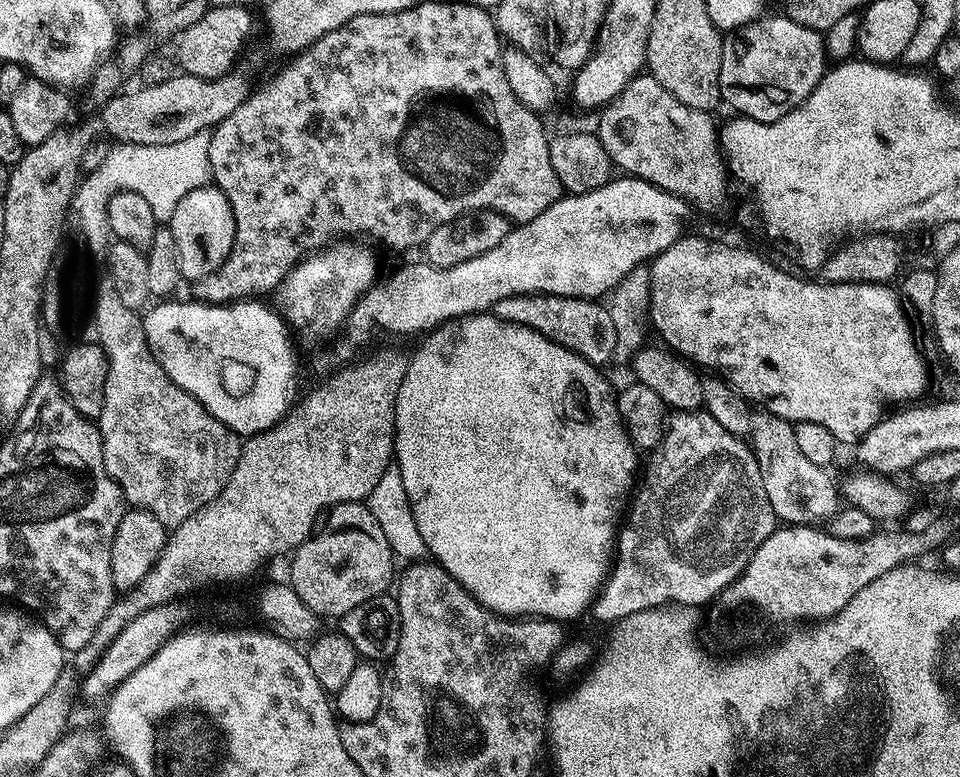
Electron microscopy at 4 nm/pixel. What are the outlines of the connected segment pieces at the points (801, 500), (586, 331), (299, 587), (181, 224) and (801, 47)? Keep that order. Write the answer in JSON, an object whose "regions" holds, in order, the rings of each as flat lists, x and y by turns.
{"regions":[[[763,410,757,411,753,418,750,447,756,455,758,470,762,474,762,486,766,486,766,498,770,498,770,506,777,521,788,526,820,526,823,520,831,521,840,511,842,492,836,489,828,468,814,466,814,462,809,462,802,455,802,449,794,439,795,429,796,425,790,420,771,416]],[[514,296,496,305,494,314,509,325,517,324,538,330,538,334,547,340,566,346,566,350,586,358,594,365,607,365,616,355,614,322,603,303,565,296]],[[364,502,336,505,323,517,318,531,296,547,290,559,292,589,322,618,345,616,354,606,385,595,394,584,392,547,382,534,382,526,378,526,378,518]],[[205,186,190,190,182,202,178,202,170,221,170,227,174,234,174,242,178,242,178,266,181,277,185,281,195,282,214,274,226,262,226,258,232,253,232,247,236,241,236,223,234,222,234,210,230,210,230,202,226,194,215,186]],[[786,14,767,16,724,36,720,67,721,101,725,105,729,104,733,113,757,120,759,124,769,124,794,110,816,89,826,71,826,40,821,33,794,22]]]}

